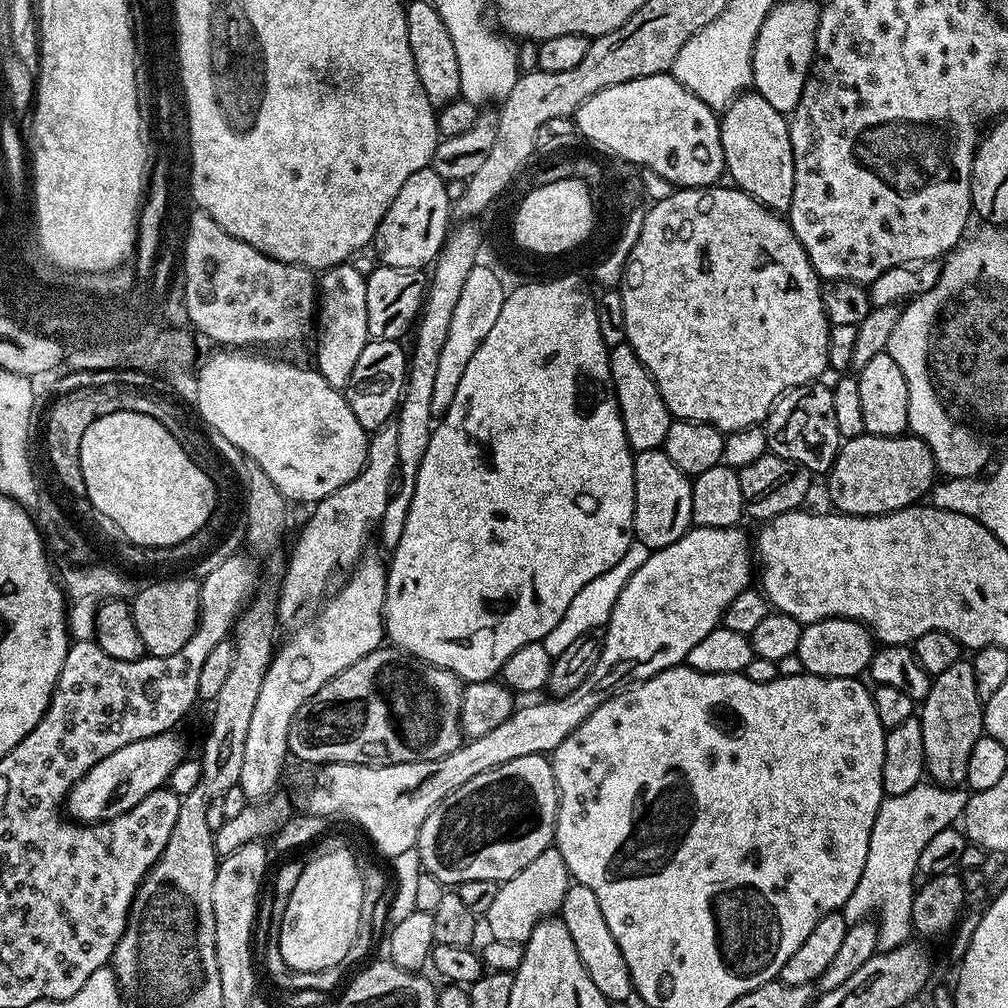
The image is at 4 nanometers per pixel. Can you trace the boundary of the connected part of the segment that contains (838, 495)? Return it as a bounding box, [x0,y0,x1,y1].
[826,434,937,516]

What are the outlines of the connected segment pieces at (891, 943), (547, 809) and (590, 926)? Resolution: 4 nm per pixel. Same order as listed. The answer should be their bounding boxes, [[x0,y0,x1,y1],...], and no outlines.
[[842,782,969,950],[415,754,557,886],[558,883,634,1002]]

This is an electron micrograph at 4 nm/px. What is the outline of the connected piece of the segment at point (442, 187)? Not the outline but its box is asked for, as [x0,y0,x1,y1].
[374,166,450,269]

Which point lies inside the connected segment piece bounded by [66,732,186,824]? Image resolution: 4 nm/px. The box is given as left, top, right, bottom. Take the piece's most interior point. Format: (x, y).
(121, 780)

